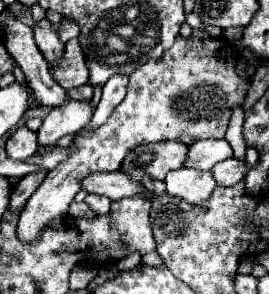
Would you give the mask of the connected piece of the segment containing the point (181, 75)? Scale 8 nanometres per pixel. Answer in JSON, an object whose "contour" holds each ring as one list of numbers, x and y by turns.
{"contour":[[193,30,189,38,177,36,175,44,157,60,149,60,129,76,127,96,113,110,111,118,93,134,77,134,75,154,71,154,61,166,51,170,35,194,27,200,17,222,17,238,25,244,37,242,43,230,55,218,67,214,73,196,79,192,79,180,89,172,113,172,119,170,129,150,149,144,175,140,193,144,207,138,223,138,231,108,241,106,249,84,237,76,233,54,235,48,229,42,211,38,203,30]]}

